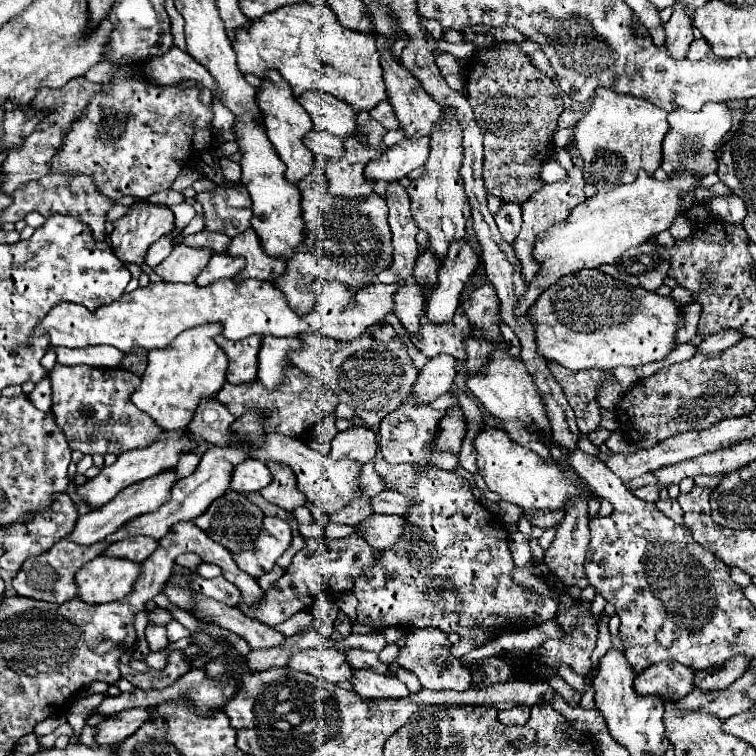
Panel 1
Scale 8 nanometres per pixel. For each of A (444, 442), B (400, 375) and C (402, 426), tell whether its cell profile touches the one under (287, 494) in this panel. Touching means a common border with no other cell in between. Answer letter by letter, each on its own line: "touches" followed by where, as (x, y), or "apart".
A: apart
B: apart
C: apart

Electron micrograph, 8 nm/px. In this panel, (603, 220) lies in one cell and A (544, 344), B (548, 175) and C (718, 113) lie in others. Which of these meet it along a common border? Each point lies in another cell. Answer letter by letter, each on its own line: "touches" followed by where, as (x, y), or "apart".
A: touches (560, 279)
B: apart
C: touches (685, 172)

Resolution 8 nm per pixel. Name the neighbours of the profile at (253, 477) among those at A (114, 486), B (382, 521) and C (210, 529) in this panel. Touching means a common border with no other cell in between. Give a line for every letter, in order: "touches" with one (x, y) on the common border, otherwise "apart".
A: apart
B: apart
C: touches (238, 492)

